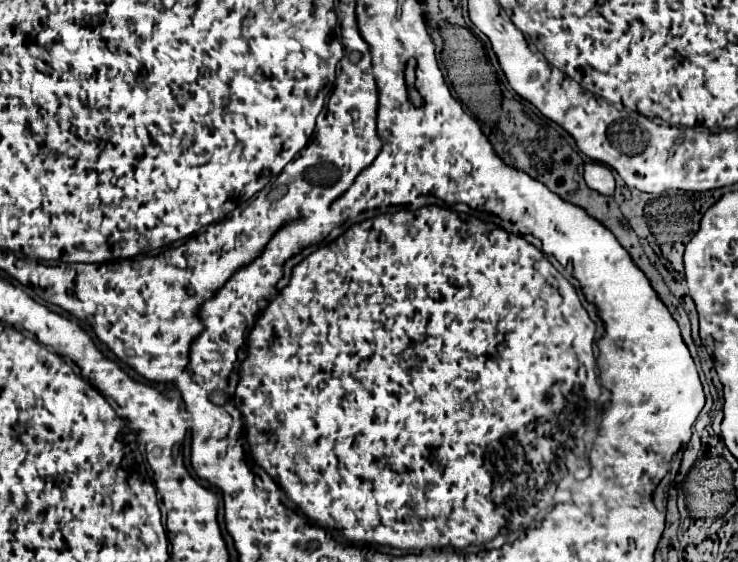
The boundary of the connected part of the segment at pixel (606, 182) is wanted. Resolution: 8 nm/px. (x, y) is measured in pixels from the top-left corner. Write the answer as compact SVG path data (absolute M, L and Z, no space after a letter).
M585 164L585 182L591 190L603 194L603 196L613 196L615 192L615 178L611 170L603 164Z

